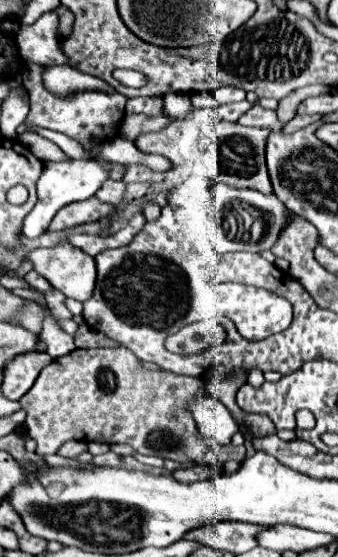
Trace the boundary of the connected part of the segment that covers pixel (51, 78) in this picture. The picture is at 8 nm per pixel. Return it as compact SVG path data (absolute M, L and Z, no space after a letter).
M54 65L54 67L48 67L44 71L44 85L56 93L56 95L70 95L70 93L76 93L76 91L108 91L108 93L114 93L112 87L108 87L108 83L104 83L102 79L96 79L94 75L88 75L88 73L82 73L78 69L72 69L68 65Z

